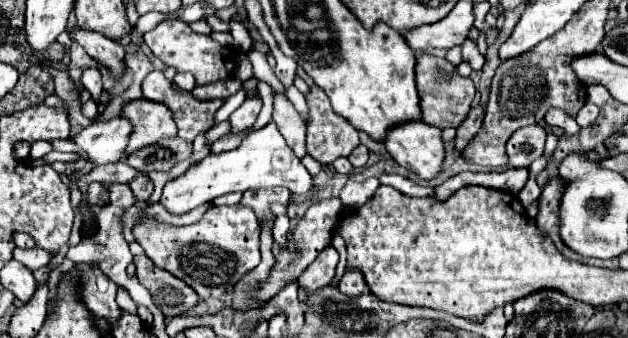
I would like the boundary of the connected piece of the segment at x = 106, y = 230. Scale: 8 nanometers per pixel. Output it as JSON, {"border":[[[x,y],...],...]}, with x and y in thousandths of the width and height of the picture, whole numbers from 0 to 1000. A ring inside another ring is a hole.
{"border":[[[177,547],[177,571],[174,571],[177,595],[170,612],[158,618],[154,624],[154,648],[158,648],[158,689],[145,707],[132,707],[126,725],[119,731],[110,731],[110,749],[107,760],[116,772],[116,778],[142,778],[142,784],[151,784],[158,790],[174,825],[180,825],[189,849],[202,849],[209,885],[218,896],[218,902],[231,902],[240,926],[250,920],[250,902],[240,891],[240,873],[237,861],[215,825],[215,820],[202,820],[202,784],[212,772],[212,754],[205,743],[205,719],[199,713],[199,701],[193,695],[189,666],[193,666],[193,642],[196,642],[196,624],[215,612],[221,601],[221,589],[212,577],[209,553],[205,547]]]}

